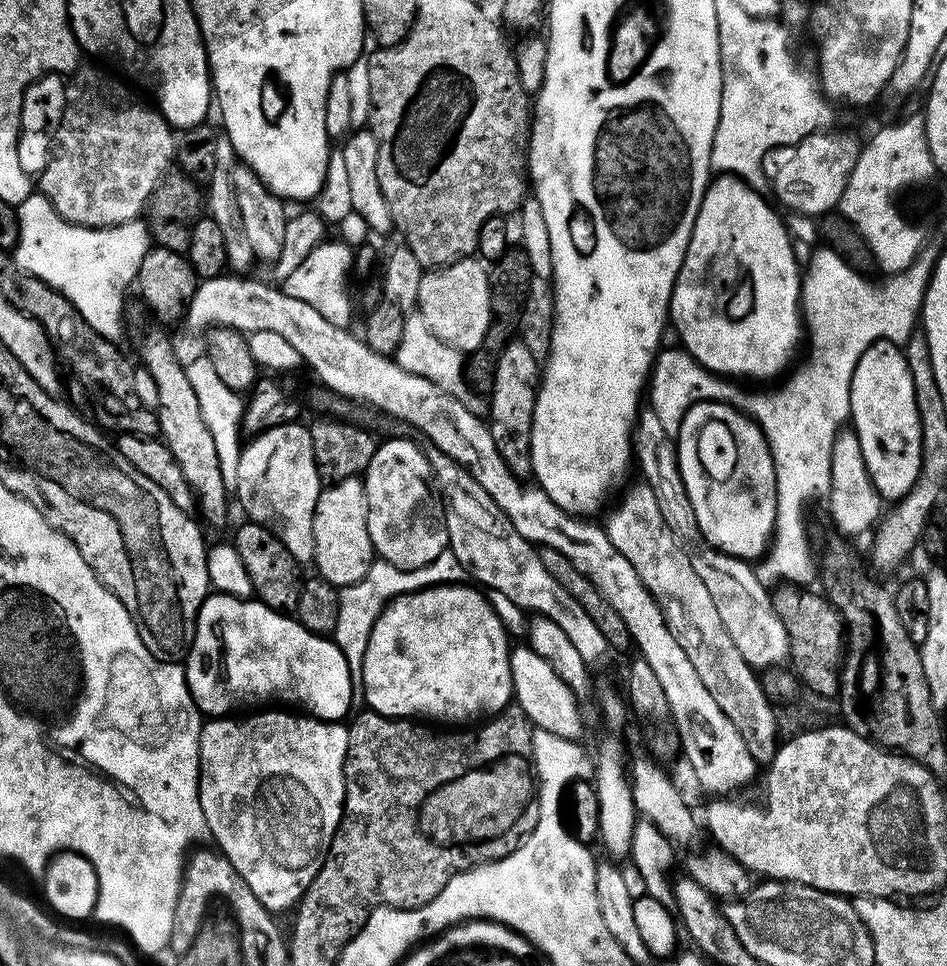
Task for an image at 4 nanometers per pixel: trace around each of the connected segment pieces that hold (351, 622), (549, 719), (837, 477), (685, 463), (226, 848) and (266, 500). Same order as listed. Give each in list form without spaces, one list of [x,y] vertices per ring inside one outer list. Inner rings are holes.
[[[445,550],[421,568],[399,568],[379,558],[373,559],[370,570],[358,582],[343,585],[339,589],[340,609],[338,610],[338,626],[334,633],[334,643],[342,650],[352,675],[353,685],[362,685],[364,655],[370,638],[370,630],[380,616],[385,604],[389,604],[397,596],[405,596],[407,592],[418,592],[421,588],[434,588],[438,584],[458,584],[465,579],[466,573],[462,562],[454,558],[450,550]]]
[[[527,646],[513,647],[512,657],[512,691],[515,703],[527,714],[537,729],[540,728],[548,736],[561,736],[567,740],[579,741],[580,708],[576,695],[568,689],[566,682],[554,674],[550,662],[538,658],[534,650]],[[580,707],[580,708],[579,708]]]
[[[842,430],[834,438],[834,450],[830,454],[830,490],[826,497],[827,504],[837,530],[844,536],[862,535],[868,527],[869,531],[882,515],[882,499],[872,485],[855,431]]]
[[[704,400],[701,404],[691,404],[688,407],[688,412],[680,423],[680,432],[674,437],[674,443],[676,446],[676,465],[680,471],[686,494],[689,496],[695,526],[698,529],[699,535],[703,538],[705,536],[713,544],[711,547],[715,551],[736,556],[740,560],[752,562],[757,558],[763,557],[770,541],[773,539],[776,527],[776,471],[774,470],[774,462],[770,454],[770,446],[766,442],[762,430],[756,425],[756,421],[751,416],[746,416],[744,413],[739,412],[737,408],[732,408],[729,404],[719,404],[718,402]]]
[[[256,710],[253,716],[248,716],[245,720],[232,720],[236,718],[212,718],[207,721],[200,729],[200,805],[202,806],[202,814],[206,814],[206,826],[208,827],[208,836],[216,839],[215,847],[220,855],[225,856],[234,866],[234,870],[242,879],[247,881],[250,890],[254,890],[254,898],[258,898],[258,902],[262,902],[262,906],[267,908],[273,914],[279,914],[291,909],[300,903],[300,897],[304,895],[308,888],[308,883],[312,881],[318,874],[318,870],[322,866],[322,862],[328,857],[328,848],[332,845],[332,839],[336,833],[336,827],[340,825],[340,820],[344,817],[344,763],[346,762],[346,750],[348,749],[348,729],[343,723],[329,722],[326,720],[318,720],[311,714],[299,714],[300,716],[291,716],[291,711],[280,710],[284,712],[264,712],[268,710]],[[216,776],[228,776],[228,784],[224,780],[216,780]]]
[[[300,422],[274,426],[251,437],[241,447],[234,481],[235,499],[236,496],[240,499],[248,515],[245,517],[273,532],[301,566],[311,565],[314,561],[314,510],[321,491],[314,446],[308,428]]]

